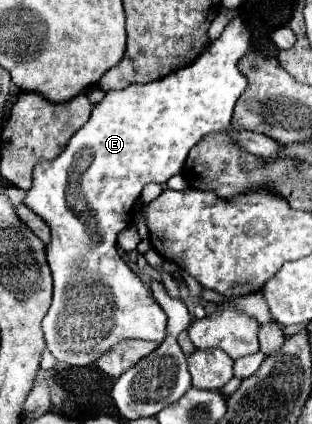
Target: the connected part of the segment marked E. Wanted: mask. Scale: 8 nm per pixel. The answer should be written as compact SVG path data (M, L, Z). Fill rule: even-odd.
M236 16L194 64L148 84L130 84L124 90L108 90L106 96L94 104L90 120L70 138L62 154L54 160L40 160L34 166L32 188L24 196L24 204L50 228L46 260L54 278L54 296L50 310L42 320L42 330L46 348L58 362L68 366L92 366L106 350L112 350L112 346L122 340L162 342L166 338L167 316L142 280L118 256L116 236L130 226L132 204L148 182L166 184L168 178L182 170L192 146L206 134L230 126L232 108L248 84L236 68L236 62L248 48L250 32L242 18Z

